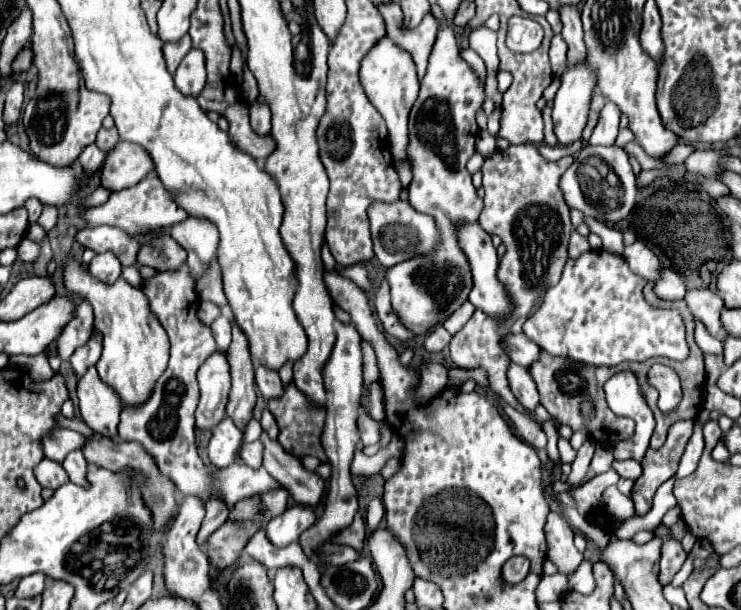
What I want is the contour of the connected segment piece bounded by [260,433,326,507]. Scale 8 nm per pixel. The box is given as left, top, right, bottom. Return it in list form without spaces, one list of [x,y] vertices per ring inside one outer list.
[[[266,433],[260,437],[264,441],[264,467],[266,471],[290,491],[292,499],[306,507],[318,507],[326,493],[326,483],[320,475],[306,471],[298,457],[288,455],[278,441],[270,441]]]

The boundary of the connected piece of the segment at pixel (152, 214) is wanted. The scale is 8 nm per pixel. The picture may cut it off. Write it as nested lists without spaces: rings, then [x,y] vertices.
[[[150,175],[150,177],[142,179],[134,187],[114,191],[104,205],[90,207],[84,215],[88,225],[114,225],[114,227],[120,227],[120,229],[124,229],[126,233],[132,233],[132,235],[142,233],[142,231],[150,231],[150,229],[170,227],[170,225],[176,225],[176,223],[184,221],[186,217],[188,217],[188,213],[176,203],[176,199],[166,191],[164,183],[160,183],[156,179],[156,175]]]

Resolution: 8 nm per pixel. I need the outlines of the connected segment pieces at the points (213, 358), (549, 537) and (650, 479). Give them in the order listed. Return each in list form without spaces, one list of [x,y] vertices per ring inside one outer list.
[[[214,353],[198,369],[200,403],[196,409],[196,427],[214,429],[226,417],[230,395],[230,367],[224,353]]]
[[[550,513],[546,519],[546,543],[548,543],[548,559],[558,567],[560,573],[572,573],[580,561],[582,553],[574,547],[574,533],[568,521],[556,513]]]
[[[680,419],[676,423],[670,425],[668,429],[668,437],[666,443],[660,449],[648,449],[646,459],[642,461],[642,475],[636,479],[634,483],[634,491],[632,491],[632,501],[636,505],[636,515],[644,515],[650,511],[652,507],[652,499],[656,489],[668,481],[670,477],[674,477],[676,469],[678,469],[678,461],[684,453],[686,443],[692,437],[692,421]]]

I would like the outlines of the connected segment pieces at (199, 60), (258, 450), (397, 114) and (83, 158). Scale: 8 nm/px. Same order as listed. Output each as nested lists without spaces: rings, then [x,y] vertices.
[[[190,49],[186,59],[182,59],[180,67],[174,73],[176,87],[186,95],[196,97],[206,83],[206,69],[204,69],[204,55],[198,49]]]
[[[258,439],[254,443],[242,443],[240,461],[252,469],[258,469],[262,465],[262,441]]]
[[[382,37],[362,59],[360,67],[360,83],[364,87],[366,97],[370,103],[378,109],[378,113],[384,117],[388,127],[388,139],[390,149],[396,159],[406,159],[406,143],[408,143],[408,115],[416,101],[418,91],[418,79],[416,79],[416,67],[412,57],[402,51],[390,37]]]
[[[90,143],[90,145],[82,151],[82,155],[78,157],[78,161],[80,161],[80,165],[84,167],[86,173],[94,173],[94,171],[102,165],[104,159],[106,159],[106,151],[102,151],[96,143]]]

